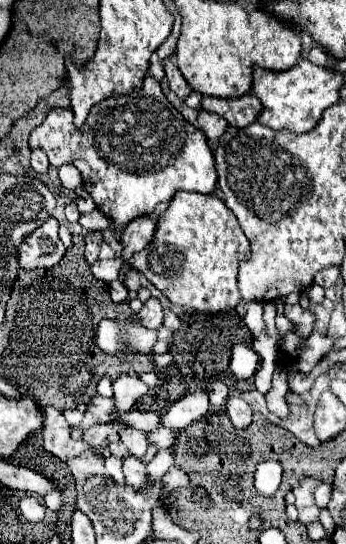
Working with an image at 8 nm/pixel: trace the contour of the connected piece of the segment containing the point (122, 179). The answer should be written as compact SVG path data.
M150 75L146 77L146 81L144 81L142 89L138 89L138 93L130 93L130 97L112 97L110 101L102 101L102 105L96 105L96 107L90 111L90 117L86 119L86 125L82 127L82 131L78 131L78 129L74 127L73 112L70 111L70 109L50 109L48 115L46 115L46 119L42 121L42 125L38 125L38 129L34 129L34 133L30 135L30 149L42 149L42 151L48 155L48 159L50 159L50 167L60 167L60 165L64 165L64 163L74 165L74 167L82 173L84 189L92 195L96 207L98 207L108 219L112 219L116 227L124 227L128 221L132 221L132 219L136 219L136 217L140 217L140 215L152 213L158 203L170 201L176 191L196 191L196 193L206 193L206 195L208 195L208 193L214 193L214 189L216 189L216 179L218 179L218 177L216 177L216 169L214 169L214 155L212 155L212 151L210 151L210 147L208 147L208 143L206 143L206 135L202 133L202 129L196 129L194 125L190 125L190 123L180 115L180 111L170 105L170 101L166 99L166 95L164 95L162 89L160 89L160 83L158 83L154 77L150 77Z

